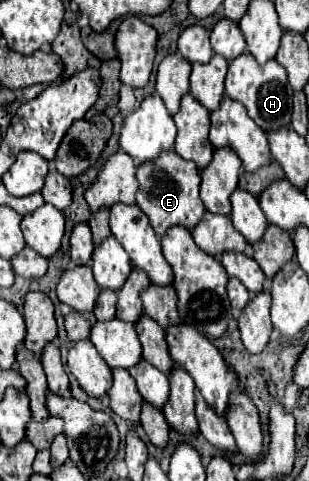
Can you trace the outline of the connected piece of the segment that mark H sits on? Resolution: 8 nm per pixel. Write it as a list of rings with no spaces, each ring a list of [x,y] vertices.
[[[241,54],[229,64],[229,72],[225,78],[225,94],[237,102],[241,102],[253,122],[265,130],[279,130],[285,126],[291,126],[291,116],[293,116],[293,90],[289,86],[287,74],[283,66],[277,64],[277,60],[267,62],[265,66],[259,66],[251,54]]]

